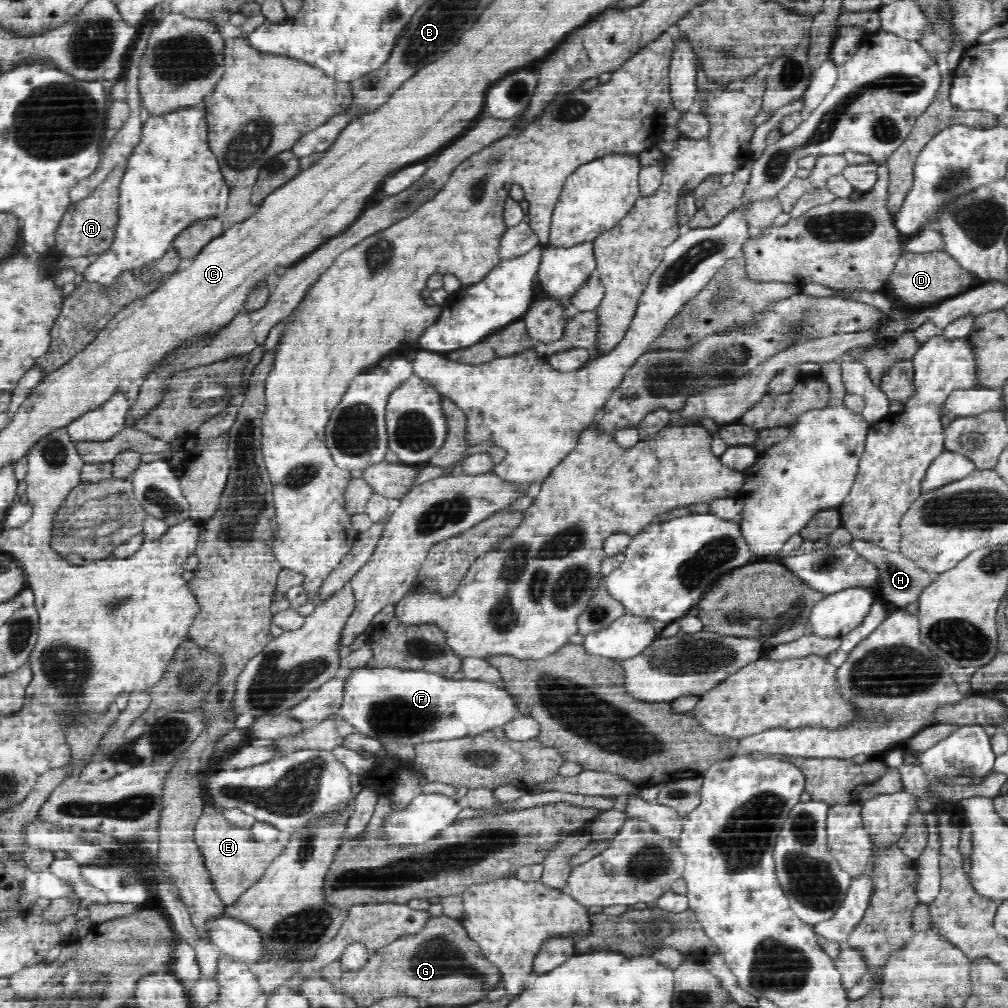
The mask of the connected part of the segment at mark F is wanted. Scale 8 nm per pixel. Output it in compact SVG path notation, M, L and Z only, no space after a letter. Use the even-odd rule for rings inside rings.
M388 666L352 668L352 672L345 680L343 702L339 712L348 724L368 738L378 740L382 744L403 744L413 747L420 741L454 740L476 736L486 729L502 727L514 716L520 716L518 697L507 690L504 692L500 684L468 679L456 681L433 672Z

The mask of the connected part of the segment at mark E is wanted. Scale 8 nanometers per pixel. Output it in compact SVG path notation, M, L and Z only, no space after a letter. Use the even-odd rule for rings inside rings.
M204 811L196 823L193 836L226 907L232 905L246 889L260 881L264 870L276 856L280 856L285 847L280 842L258 842L251 829L231 824L222 812Z

